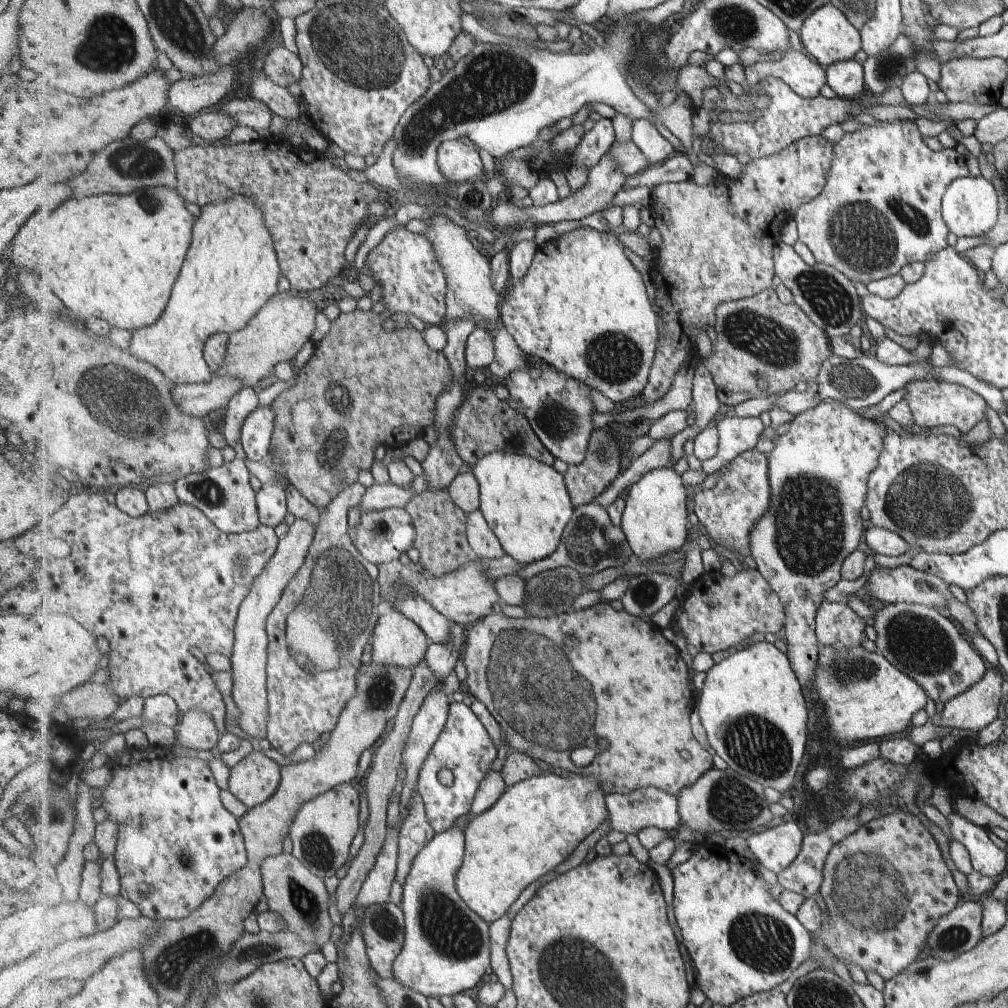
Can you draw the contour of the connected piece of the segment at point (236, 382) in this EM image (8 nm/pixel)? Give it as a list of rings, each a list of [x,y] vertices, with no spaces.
[[[214,376],[208,383],[174,385],[173,396],[178,407],[187,415],[204,419],[208,412],[225,409],[241,388],[241,379]]]

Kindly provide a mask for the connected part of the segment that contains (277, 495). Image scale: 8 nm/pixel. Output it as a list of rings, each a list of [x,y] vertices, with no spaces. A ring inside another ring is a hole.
[[[281,480],[261,486],[258,495],[260,521],[263,525],[277,528],[287,518],[287,496]]]

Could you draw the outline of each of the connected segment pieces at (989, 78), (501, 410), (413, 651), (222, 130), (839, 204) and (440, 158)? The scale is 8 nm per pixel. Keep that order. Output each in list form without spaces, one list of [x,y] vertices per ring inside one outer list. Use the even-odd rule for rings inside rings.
[[[964,56],[949,59],[940,64],[940,71],[936,84],[943,92],[947,102],[967,102],[967,104],[998,104],[1001,84],[1007,78],[1007,66],[999,57],[978,59]]]
[[[488,384],[476,385],[466,396],[450,431],[459,454],[469,467],[475,466],[482,455],[497,450],[531,455],[544,463],[555,464],[556,456],[535,434],[530,420],[517,408],[513,408],[509,400],[498,400],[494,389]]]
[[[392,609],[390,613],[380,616],[376,624],[376,629],[372,636],[371,662],[413,670],[426,658],[430,643],[431,640],[426,635],[426,632],[418,624],[415,624],[415,621]]]
[[[222,110],[199,114],[188,125],[197,136],[211,142],[227,138],[235,126],[237,126],[236,122],[229,115],[225,115]]]
[[[881,121],[878,125],[866,126],[863,129],[855,131],[854,133],[844,133],[842,139],[835,144],[835,158],[831,172],[828,174],[828,181],[821,194],[817,198],[804,203],[801,208],[794,214],[793,219],[796,221],[798,238],[803,241],[815,255],[817,263],[825,263],[835,268],[838,268],[847,278],[853,282],[860,282],[867,286],[870,282],[881,280],[882,278],[897,275],[903,266],[914,262],[924,262],[929,256],[939,251],[942,251],[945,246],[945,236],[947,236],[947,224],[943,220],[941,213],[941,200],[947,186],[953,180],[967,177],[967,167],[965,160],[957,154],[954,148],[941,149],[939,151],[931,152],[929,148],[925,148],[925,144],[921,142],[921,136],[913,121]]]
[[[461,140],[442,144],[437,154],[437,166],[442,170],[445,182],[458,185],[485,177],[479,151]]]

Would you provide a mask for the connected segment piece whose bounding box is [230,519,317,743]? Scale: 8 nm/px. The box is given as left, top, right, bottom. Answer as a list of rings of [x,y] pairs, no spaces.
[[[297,519],[293,522],[285,536],[280,539],[278,551],[274,554],[274,558],[267,563],[263,572],[254,580],[254,587],[243,601],[239,611],[234,651],[230,659],[234,682],[231,695],[237,708],[239,708],[240,719],[238,725],[249,738],[254,739],[255,743],[263,740],[263,738],[268,739],[268,729],[271,727],[268,686],[268,651],[270,644],[266,622],[268,616],[282,599],[286,586],[306,562],[316,531],[316,526],[309,520]]]

